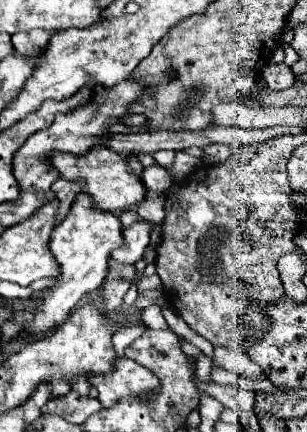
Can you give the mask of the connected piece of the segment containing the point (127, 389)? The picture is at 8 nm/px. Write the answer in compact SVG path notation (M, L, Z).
M118 358L112 374L90 376L90 384L98 390L98 400L104 408L114 406L122 396L146 396L160 386L148 368L128 358Z

